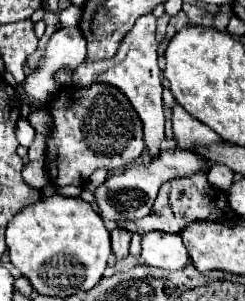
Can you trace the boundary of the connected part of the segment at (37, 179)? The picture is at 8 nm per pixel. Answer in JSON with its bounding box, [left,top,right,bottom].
[23,162,49,190]

